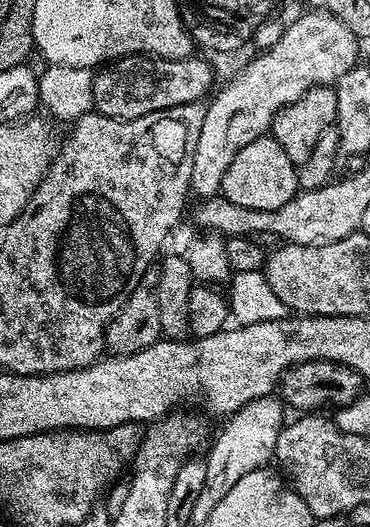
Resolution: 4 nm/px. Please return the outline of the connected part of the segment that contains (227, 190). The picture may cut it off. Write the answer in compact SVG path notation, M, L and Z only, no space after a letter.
M270 135L249 142L235 153L229 170L225 170L221 195L223 199L249 210L277 210L300 191L297 165L289 162L289 154Z

